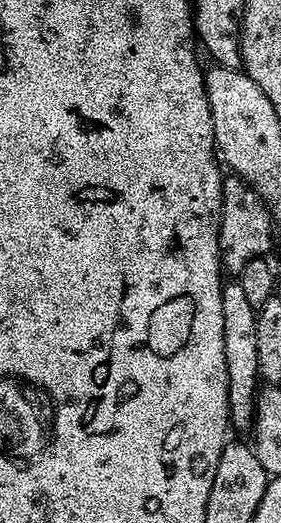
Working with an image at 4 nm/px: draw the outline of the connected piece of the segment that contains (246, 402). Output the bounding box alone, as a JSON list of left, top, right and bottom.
[221,280,260,429]

